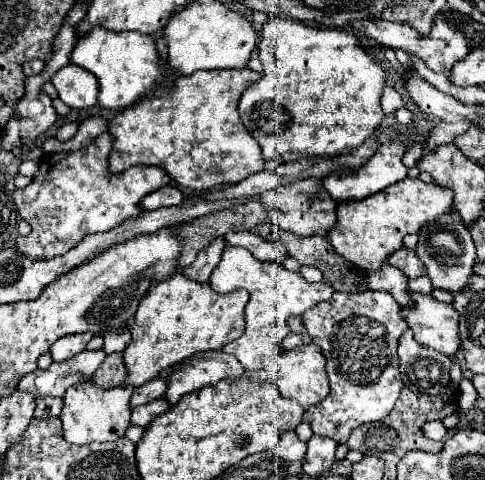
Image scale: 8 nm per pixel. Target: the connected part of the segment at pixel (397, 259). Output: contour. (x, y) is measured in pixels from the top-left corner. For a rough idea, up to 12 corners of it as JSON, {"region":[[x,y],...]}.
{"region":[[402,246],[388,256],[388,264],[408,278],[426,276],[416,252]]}

